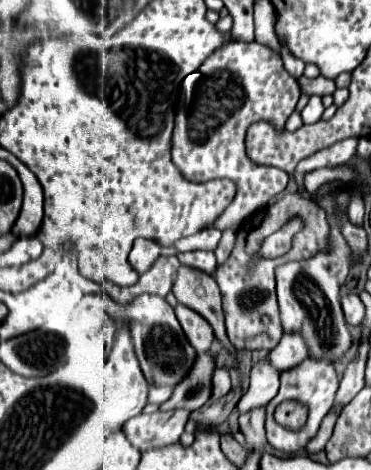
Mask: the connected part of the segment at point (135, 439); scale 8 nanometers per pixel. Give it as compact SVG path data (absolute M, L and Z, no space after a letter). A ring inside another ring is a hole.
M189 411L141 413L123 425L123 433L137 451L145 453L149 449L159 449L177 443L187 423L187 417Z

